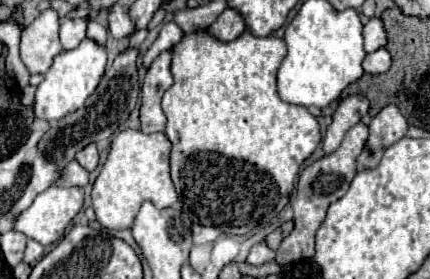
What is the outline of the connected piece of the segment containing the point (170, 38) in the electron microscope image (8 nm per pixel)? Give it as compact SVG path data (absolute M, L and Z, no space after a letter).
M165 22L163 28L161 28L159 38L153 42L153 46L151 46L151 48L145 52L145 56L143 56L143 66L145 66L145 70L149 70L151 62L153 62L163 50L173 48L181 38L183 38L181 28L179 28L175 22Z

